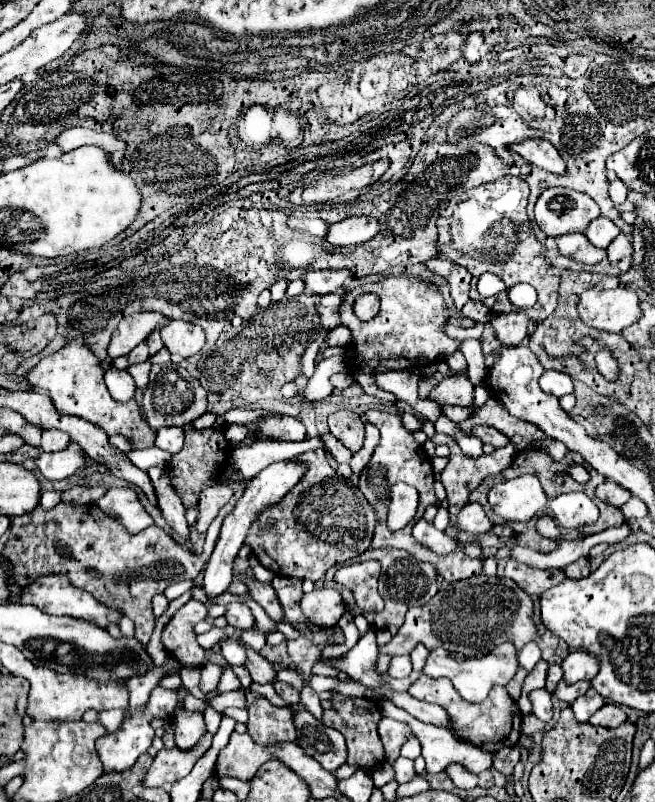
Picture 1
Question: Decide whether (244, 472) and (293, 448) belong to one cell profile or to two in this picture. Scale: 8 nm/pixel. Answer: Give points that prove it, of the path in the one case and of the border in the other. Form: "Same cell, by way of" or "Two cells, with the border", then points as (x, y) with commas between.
Same cell, by way of (265, 450)

